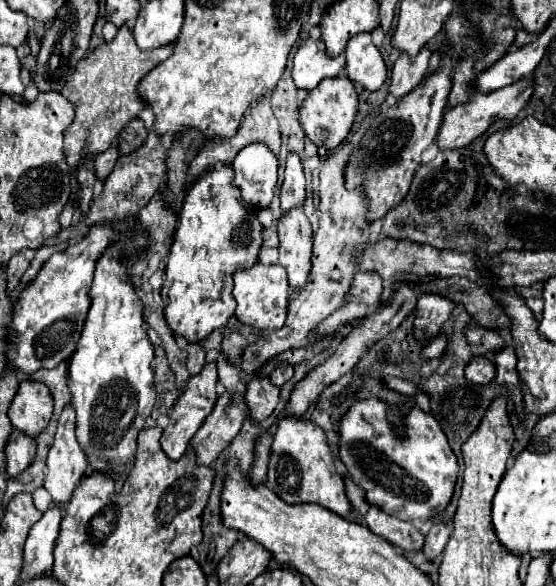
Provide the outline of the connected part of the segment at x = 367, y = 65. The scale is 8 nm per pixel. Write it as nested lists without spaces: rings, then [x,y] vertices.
[[[359,33],[351,37],[345,55],[347,55],[345,75],[353,83],[361,85],[367,91],[377,91],[385,83],[387,67],[379,49],[371,43],[369,33]]]

